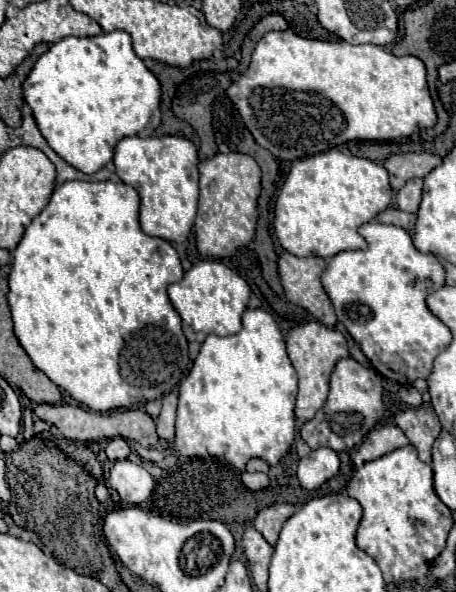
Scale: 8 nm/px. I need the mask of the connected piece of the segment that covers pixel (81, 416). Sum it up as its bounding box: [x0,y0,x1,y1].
[34,404,160,446]

